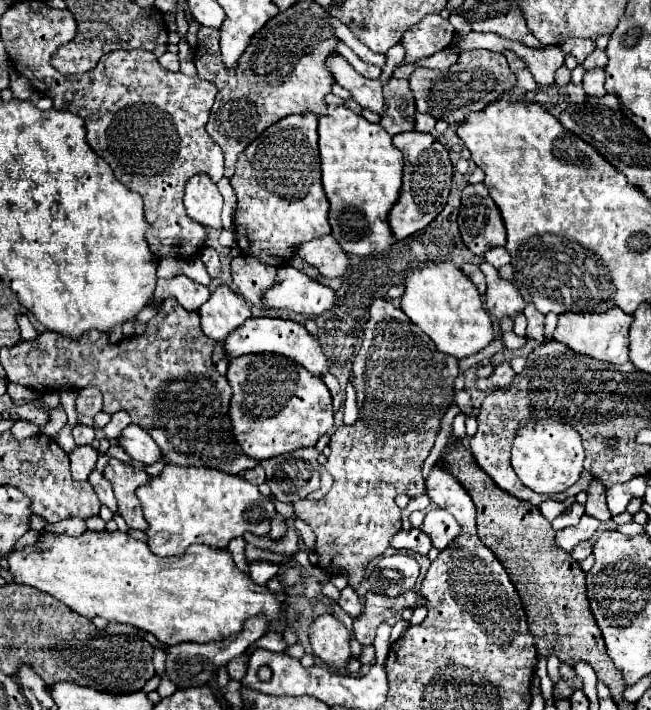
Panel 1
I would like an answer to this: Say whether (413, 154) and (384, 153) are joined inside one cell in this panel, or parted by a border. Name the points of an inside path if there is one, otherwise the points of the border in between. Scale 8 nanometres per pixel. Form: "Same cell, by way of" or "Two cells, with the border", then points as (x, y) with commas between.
Two cells, with the border (392, 137), (394, 146), (402, 152), (404, 157), (400, 195), (388, 214), (388, 224), (392, 233)

